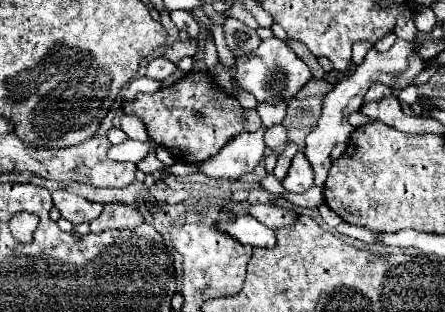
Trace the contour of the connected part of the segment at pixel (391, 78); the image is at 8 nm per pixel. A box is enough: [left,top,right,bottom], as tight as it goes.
[305,38,425,186]

